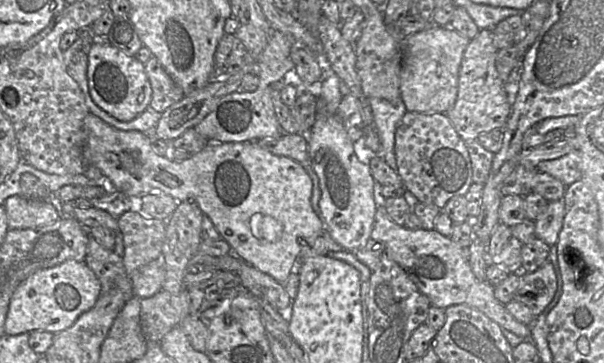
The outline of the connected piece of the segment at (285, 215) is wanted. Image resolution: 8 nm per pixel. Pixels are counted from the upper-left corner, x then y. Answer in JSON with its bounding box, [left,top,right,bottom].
[84,112,326,284]

